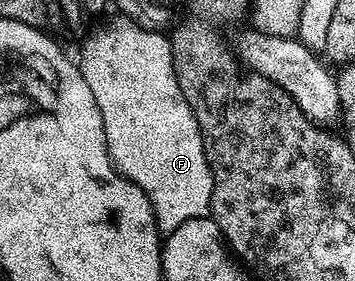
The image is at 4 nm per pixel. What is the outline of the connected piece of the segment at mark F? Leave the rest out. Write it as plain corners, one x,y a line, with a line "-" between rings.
118,16
115,22
92,31
90,35
87,33
81,39
82,47
76,53
76,61
88,88
92,88
92,96
96,96
96,108
100,108
100,120
104,120
104,136
114,167
148,196
159,235
165,236
188,220
209,215
214,181
196,116
192,108
188,108
180,84
176,84
170,39
165,33
157,34
146,28
133,18

